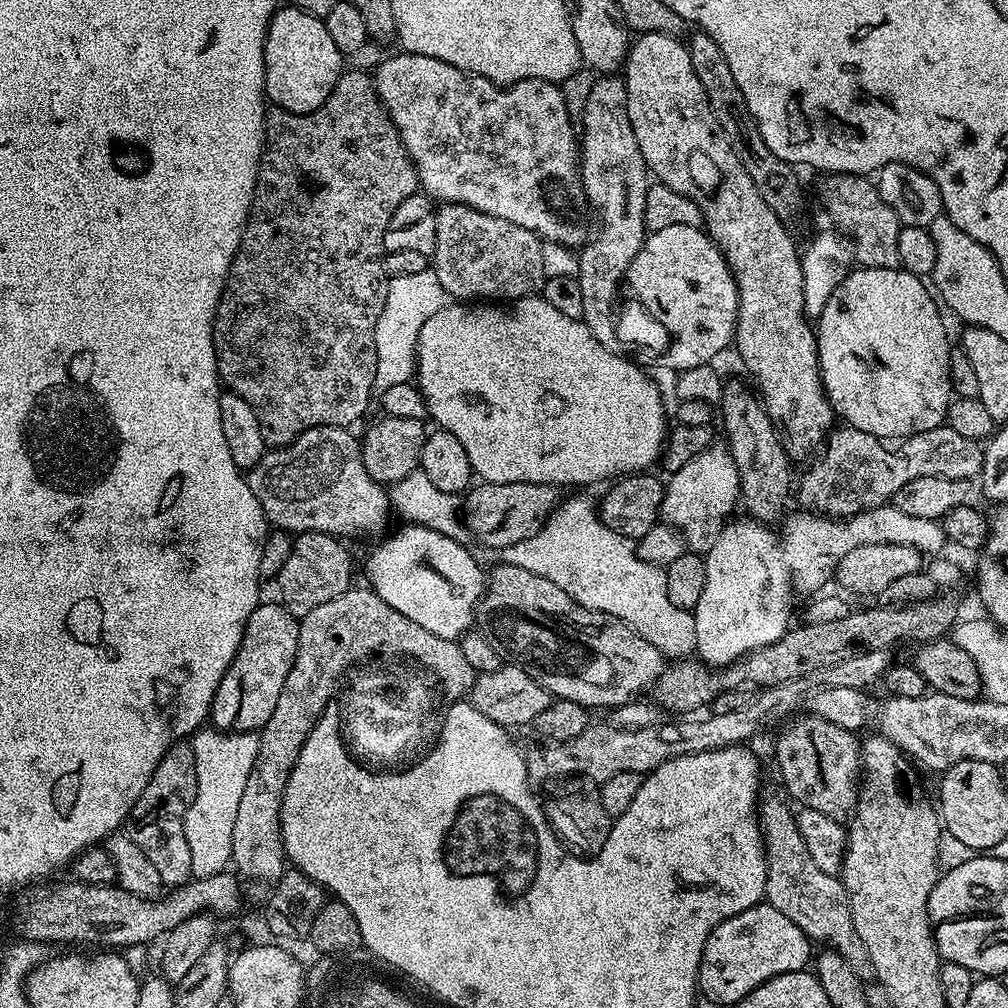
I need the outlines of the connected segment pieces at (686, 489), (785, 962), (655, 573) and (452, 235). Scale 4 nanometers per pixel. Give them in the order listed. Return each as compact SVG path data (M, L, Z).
M713 446L690 458L682 470L667 477L660 515L663 523L683 534L684 543L691 551L706 554L714 542L718 542L724 525L733 519L732 511L740 499L740 475L734 466L734 458L727 447Z
M761 902L726 918L708 935L708 940L704 944L704 953L700 959L699 991L703 999L705 996L716 1004L733 1006L756 987L762 986L764 982L776 975L786 974L788 971L805 971L814 956L812 948L814 949L813 941L808 939L801 928L794 926L794 922L790 922L790 918L782 914L782 910L774 910L772 904Z
M572 496L565 504L563 501L534 535L502 549L502 560L510 566L530 570L530 574L538 574L538 578L547 578L549 582L554 582L554 586L558 586L558 590L566 590L566 594L570 594L574 602L590 610L610 614L623 624L629 624L666 658L688 658L695 653L694 615L689 609L679 608L674 606L674 602L670 602L670 594L666 594L664 569L643 560L636 551L635 540L622 534L614 534L614 530L607 528L600 521L597 505L591 504L584 496Z
M441 203L436 208L436 245L430 257L431 267L434 269L438 282L442 282L444 292L452 298L460 302L515 302L521 300L524 296L537 295L543 289L545 282L544 267L542 266L542 250L544 244L536 233L514 226L510 222L506 222L502 218L494 218L490 214L482 214L478 210L474 210L470 206L462 206L461 204L445 204Z

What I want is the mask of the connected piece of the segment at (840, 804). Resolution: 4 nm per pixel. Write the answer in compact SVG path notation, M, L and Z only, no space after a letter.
M804 714L804 717L802 717L801 720L794 721L793 724L790 725L789 728L776 740L776 764L780 767L781 778L784 779L785 790L783 789L783 791L787 793L789 797L792 795L793 798L797 800L797 805L813 808L814 810L818 810L818 814L826 814L830 818L834 818L841 822L847 821L849 817L851 817L853 810L856 809L856 802L860 794L860 782L862 779L862 765L860 762L860 749L862 744L859 739L857 741L856 739L858 739L857 733L846 730L842 726L834 726L834 722L824 720L821 716Z

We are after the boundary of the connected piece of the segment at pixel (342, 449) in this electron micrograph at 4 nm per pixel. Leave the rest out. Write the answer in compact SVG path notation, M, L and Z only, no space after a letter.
M311 428L284 448L265 451L258 463L247 469L246 479L254 498L264 507L264 515L277 529L289 534L328 532L337 538L349 538L359 532L379 537L388 524L390 496L385 485L378 483L364 465L364 453L359 439L351 436L348 428Z

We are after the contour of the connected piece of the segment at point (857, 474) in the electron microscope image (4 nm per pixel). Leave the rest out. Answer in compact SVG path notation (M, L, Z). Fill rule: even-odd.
M840 426L829 432L828 439L824 441L818 455L808 466L809 468L801 476L799 473L798 476L799 507L825 518L837 518L836 516L856 518L859 517L856 516L859 512L869 511L868 513L871 513L883 504L889 503L896 497L898 490L902 490L902 486L906 486L908 482L914 482L914 478L941 476L951 480L970 480L979 477L984 470L984 448L981 441L962 438L958 430L947 426L908 436L905 440L893 444L885 442L874 434L866 434L857 428Z

